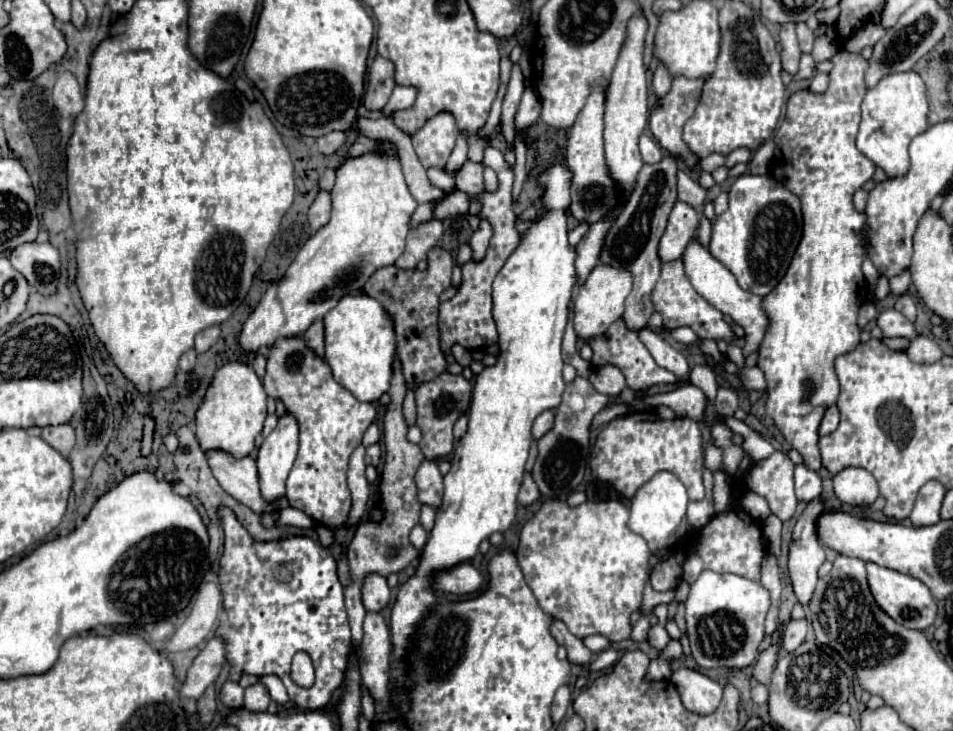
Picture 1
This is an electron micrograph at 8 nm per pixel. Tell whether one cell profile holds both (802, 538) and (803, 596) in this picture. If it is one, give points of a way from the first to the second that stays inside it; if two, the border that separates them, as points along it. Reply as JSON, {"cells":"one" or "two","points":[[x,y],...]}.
{"cells":"one","points":[[810,566]]}

